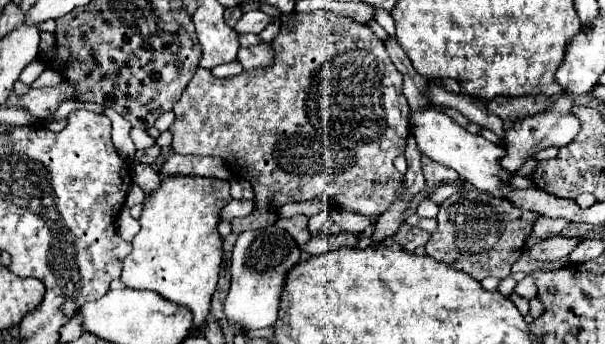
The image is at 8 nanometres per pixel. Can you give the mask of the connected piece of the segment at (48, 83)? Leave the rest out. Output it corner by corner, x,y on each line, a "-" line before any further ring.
43,71
37,79
35,79
35,83
31,85
31,87
55,87
55,85
59,85
63,81
63,77
59,75
59,73
55,73
55,71

